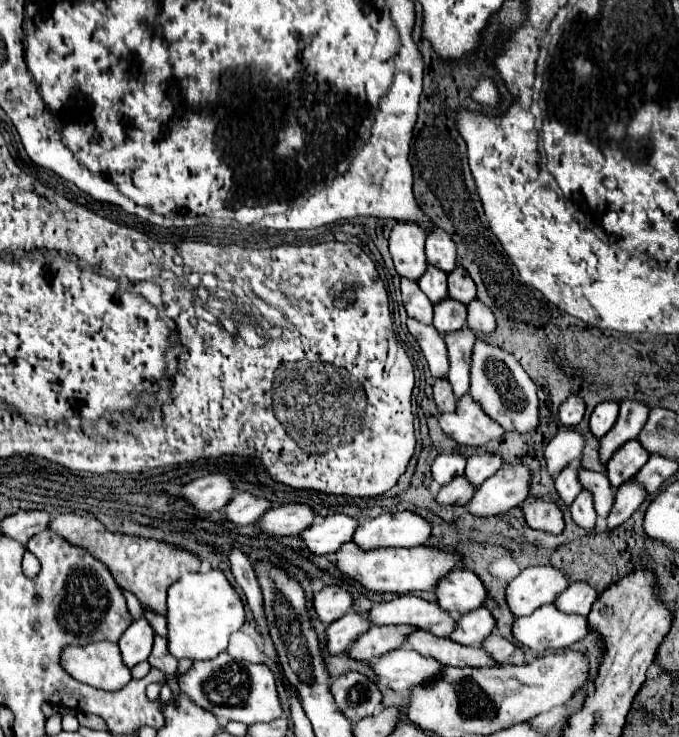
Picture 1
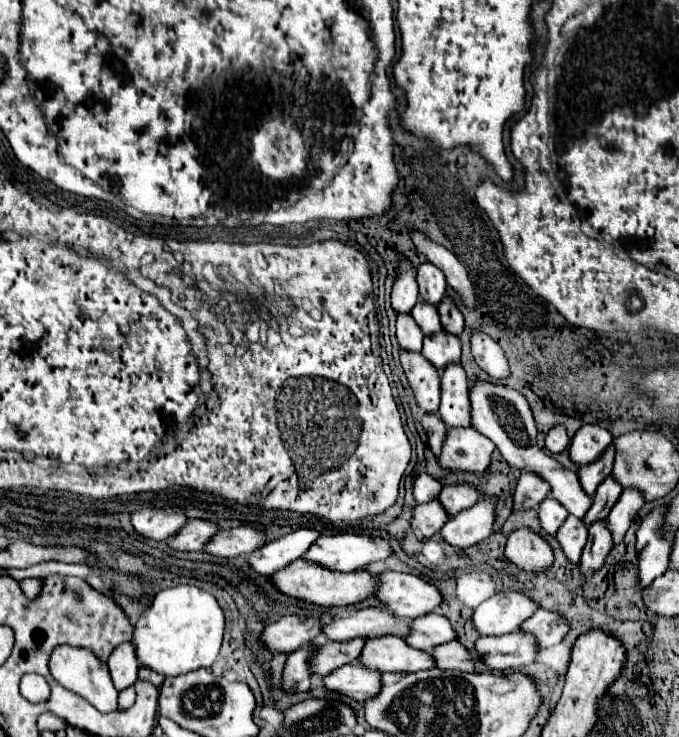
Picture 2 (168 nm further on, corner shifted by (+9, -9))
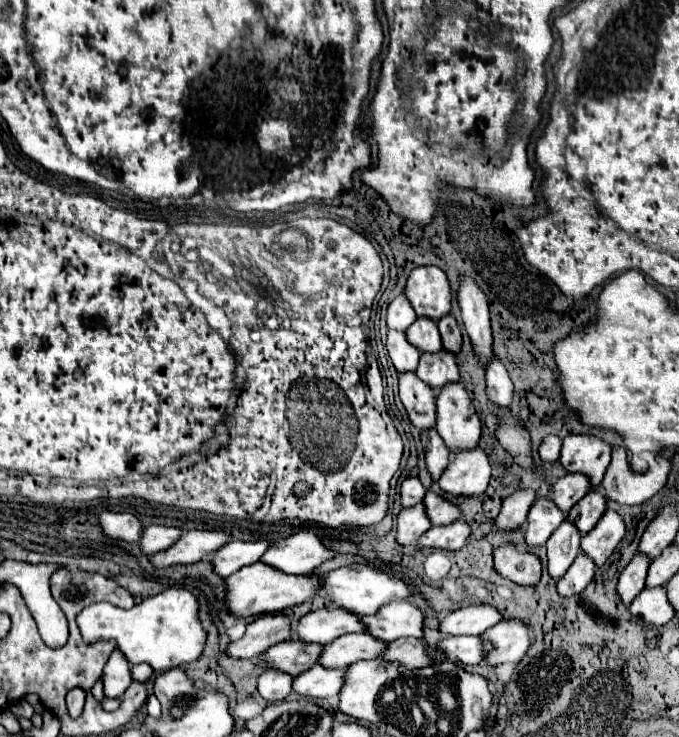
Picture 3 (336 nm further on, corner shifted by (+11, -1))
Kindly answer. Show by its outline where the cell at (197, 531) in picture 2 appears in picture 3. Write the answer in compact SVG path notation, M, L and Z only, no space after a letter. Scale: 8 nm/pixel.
M148 526L142 530L140 536L140 552L144 554L156 554L158 550L166 550L180 538L178 528L168 528L168 526Z

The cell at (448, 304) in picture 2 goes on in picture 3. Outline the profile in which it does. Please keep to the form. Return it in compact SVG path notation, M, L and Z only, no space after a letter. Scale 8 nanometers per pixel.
M450 314L448 318L442 318L438 322L438 330L440 330L440 336L442 336L444 350L448 350L450 354L456 356L460 352L460 346L462 346L462 334L460 334L460 328L458 328L454 316Z

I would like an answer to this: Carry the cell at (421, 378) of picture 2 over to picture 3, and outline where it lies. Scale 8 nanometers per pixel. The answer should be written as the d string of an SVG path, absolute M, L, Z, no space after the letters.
M400 374L400 402L416 430L430 430L436 424L436 396L414 374Z

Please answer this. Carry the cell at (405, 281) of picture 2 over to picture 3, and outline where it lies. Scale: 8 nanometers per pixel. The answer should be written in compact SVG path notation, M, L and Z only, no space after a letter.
M404 296L394 298L394 302L388 306L388 314L386 314L388 330L406 332L414 320L416 320L416 312L412 310L412 306L408 306L408 300Z

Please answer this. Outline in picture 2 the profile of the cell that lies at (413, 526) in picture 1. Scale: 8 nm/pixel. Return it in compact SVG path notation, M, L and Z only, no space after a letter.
M336 534L320 536L314 546L304 554L306 560L318 562L326 568L350 572L364 568L372 562L394 556L386 538L372 538L368 534Z

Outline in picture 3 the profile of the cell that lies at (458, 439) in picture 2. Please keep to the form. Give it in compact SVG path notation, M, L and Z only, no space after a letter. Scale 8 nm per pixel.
M476 448L470 452L460 452L450 460L448 470L444 470L438 480L440 490L452 496L480 496L486 492L490 480L490 464L484 450Z

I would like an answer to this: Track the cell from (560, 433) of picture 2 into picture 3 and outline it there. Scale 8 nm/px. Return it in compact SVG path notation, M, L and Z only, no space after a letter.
M548 436L544 438L542 446L540 446L540 458L548 464L556 462L560 458L560 446L562 446L562 440L556 438L556 436Z

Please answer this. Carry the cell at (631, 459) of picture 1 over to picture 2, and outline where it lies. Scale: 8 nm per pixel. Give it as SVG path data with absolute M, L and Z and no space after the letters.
M608 476L596 490L594 494L594 502L592 502L592 508L588 510L584 522L586 524L592 524L596 520L602 520L610 514L612 506L616 504L616 500L620 498L620 492L622 492L622 486L618 486L618 482L614 482L612 476Z

